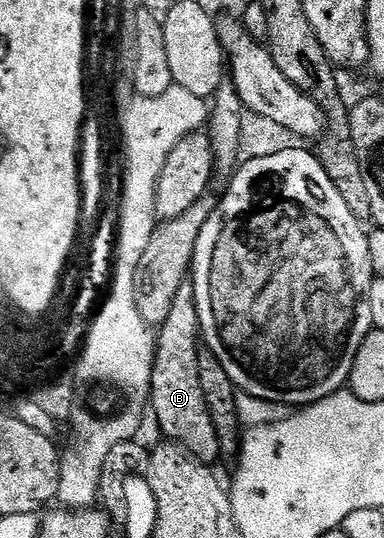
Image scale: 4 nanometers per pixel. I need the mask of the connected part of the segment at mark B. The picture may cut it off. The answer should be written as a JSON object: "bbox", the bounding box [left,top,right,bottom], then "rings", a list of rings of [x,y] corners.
{"bbox":[150,282,221,465],"rings":[[[186,282],[174,294],[174,302],[170,306],[170,314],[166,322],[159,325],[156,336],[156,357],[152,363],[152,387],[150,397],[150,410],[154,413],[161,426],[163,435],[173,444],[180,445],[185,452],[205,464],[215,465],[215,460],[221,459],[218,446],[218,434],[214,430],[214,422],[210,419],[210,410],[206,406],[206,398],[202,394],[202,382],[198,380],[198,354],[201,350],[202,333],[200,331],[200,319],[198,318],[198,306],[194,296],[194,286]]]}

